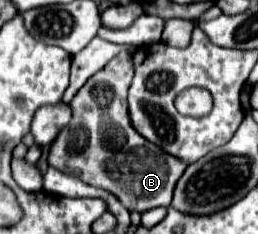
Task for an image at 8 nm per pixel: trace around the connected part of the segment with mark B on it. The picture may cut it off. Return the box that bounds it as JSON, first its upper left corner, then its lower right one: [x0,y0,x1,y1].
[49,54,187,212]

